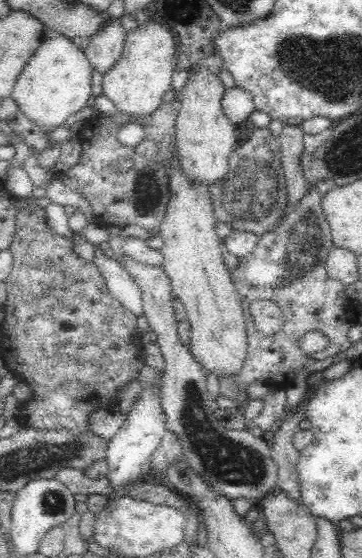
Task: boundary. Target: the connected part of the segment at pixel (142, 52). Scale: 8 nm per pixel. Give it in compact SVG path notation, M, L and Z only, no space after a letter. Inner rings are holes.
M150 19L136 32L128 32L119 61L103 74L102 80L103 95L115 105L118 117L141 118L153 115L162 106L164 96L172 88L177 52L174 33Z

